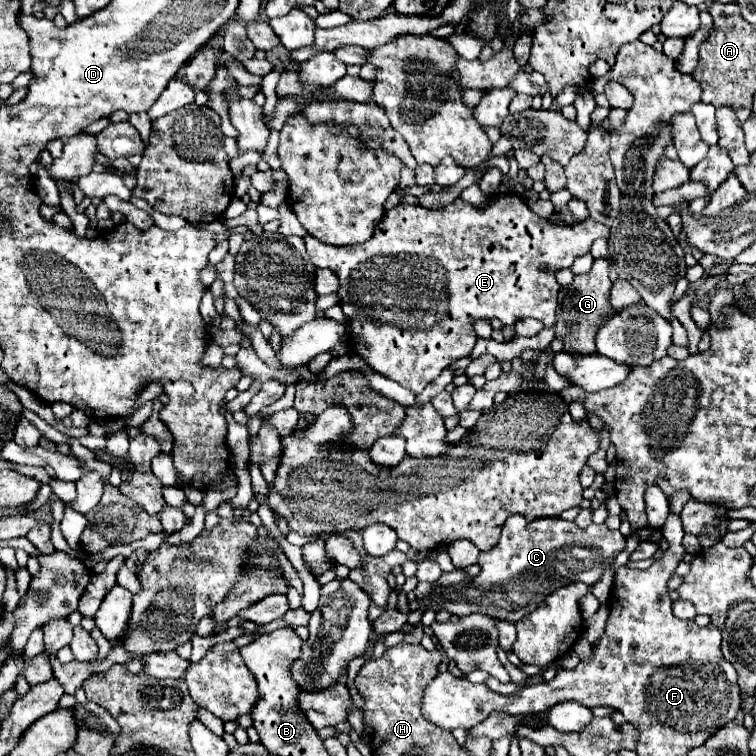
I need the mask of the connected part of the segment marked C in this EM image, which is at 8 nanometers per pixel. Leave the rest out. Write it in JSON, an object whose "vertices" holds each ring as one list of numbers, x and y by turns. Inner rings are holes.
{"vertices":[[510,516,504,522,500,542,478,560,482,564,480,574,470,578,464,570,444,572,434,584,434,600,422,602,422,606,444,608,456,616,486,614,516,624,536,610,554,590,572,582,584,582,588,586,598,582,608,560,622,552,624,546,626,538,606,524,590,524,582,530,562,518,528,522,524,516]]}

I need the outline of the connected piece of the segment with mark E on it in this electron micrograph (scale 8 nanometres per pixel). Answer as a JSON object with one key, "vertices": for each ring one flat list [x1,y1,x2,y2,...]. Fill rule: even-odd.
{"vertices":[[500,194,496,198,490,200,490,204,486,208,476,208,468,202,464,202,462,198,454,200,452,204,444,206,444,208,438,208,438,210,428,210,428,208,422,208,422,206,410,206,410,204,398,204,396,208,388,210,384,214,384,218,380,220,380,224,376,224,374,228,374,236,370,240,366,240,364,244,356,244,356,246,328,246,328,244,322,244,320,240,316,240,314,236,306,234,302,240,304,240,304,246,306,246,306,252,312,260,312,264,316,268,328,268,332,270,338,280,340,280,340,288,338,288,338,306,342,308,344,316,348,318,348,336,354,340,350,342,350,350,362,358,372,370,376,370,378,374,402,384,404,388,420,394,424,390,424,386,428,382,432,382,444,368,448,368,456,358,462,358,462,356,468,356,474,348,474,342,476,342,476,334,472,330,472,322,478,320,478,318,486,318,486,320,492,320,492,318,498,318,502,320,502,324,516,324,518,320,522,318,538,318,544,322,544,326,554,326,556,322,556,306,558,306,558,292,560,292,560,284,556,282,554,278,554,272,558,268,568,268,578,256,590,252,590,246,596,238,608,238,610,236,610,228,600,224,600,222,594,222,592,218,584,220,584,222,576,222,572,226,554,226,550,224,546,218,540,218,536,216,528,204,516,196,516,194],[540,264,546,264,548,270,542,272,540,270]]}

